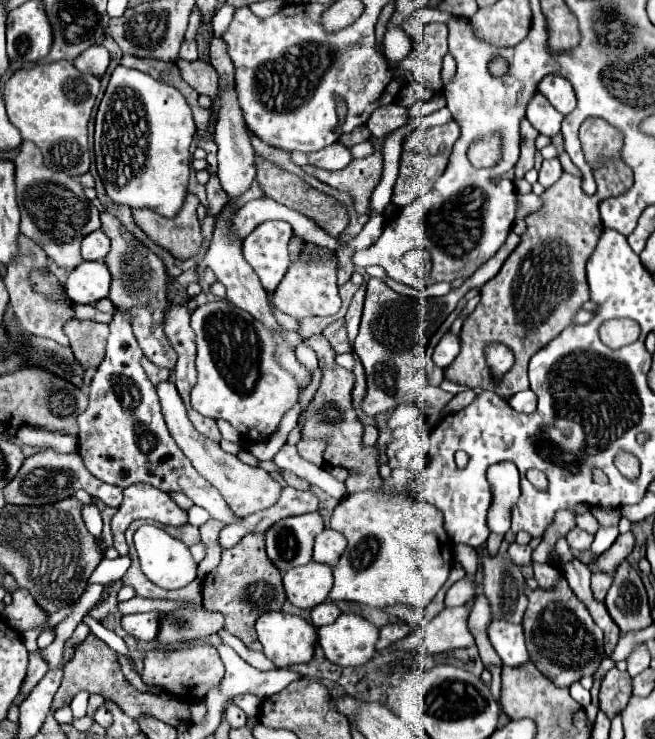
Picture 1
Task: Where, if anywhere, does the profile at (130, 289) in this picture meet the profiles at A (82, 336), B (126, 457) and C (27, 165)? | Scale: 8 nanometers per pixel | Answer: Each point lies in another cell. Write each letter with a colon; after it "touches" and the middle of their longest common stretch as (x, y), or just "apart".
A: apart
B: touches (132, 329)
C: touches (100, 220)

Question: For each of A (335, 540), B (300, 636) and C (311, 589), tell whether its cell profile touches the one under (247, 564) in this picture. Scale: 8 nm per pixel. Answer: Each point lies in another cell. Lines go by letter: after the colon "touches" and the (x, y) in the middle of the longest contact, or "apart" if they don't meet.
A: apart
B: touches (254, 626)
C: touches (283, 586)

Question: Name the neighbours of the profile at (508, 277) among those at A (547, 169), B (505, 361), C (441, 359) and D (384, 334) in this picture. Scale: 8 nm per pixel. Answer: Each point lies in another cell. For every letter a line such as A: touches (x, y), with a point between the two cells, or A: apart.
A: touches (555, 181)
B: touches (489, 364)
C: touches (457, 354)
D: touches (503, 264)

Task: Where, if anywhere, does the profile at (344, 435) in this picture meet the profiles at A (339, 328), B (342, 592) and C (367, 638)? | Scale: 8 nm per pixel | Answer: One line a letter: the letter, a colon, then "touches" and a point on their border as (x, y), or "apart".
A: touches (329, 343)
B: touches (368, 490)
C: apart

